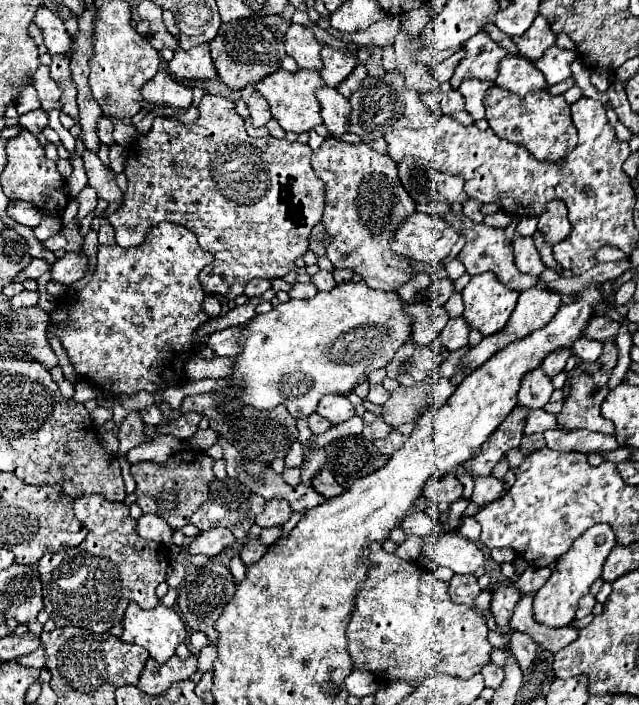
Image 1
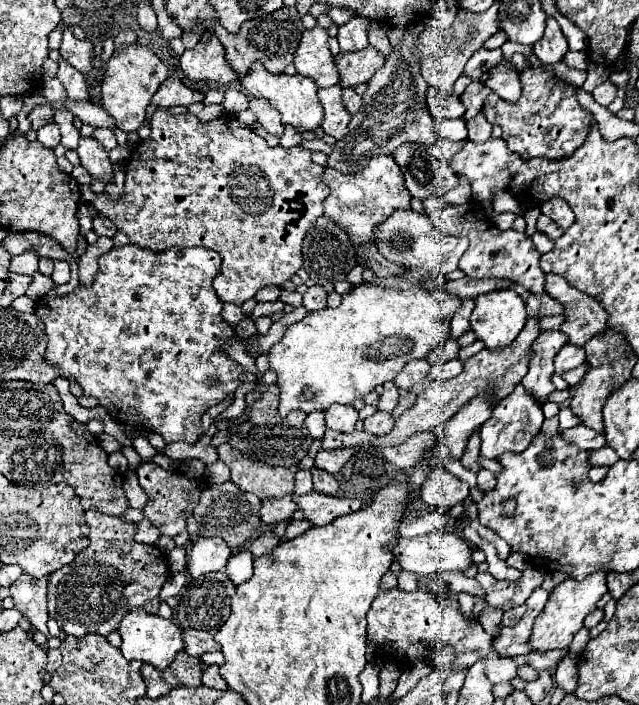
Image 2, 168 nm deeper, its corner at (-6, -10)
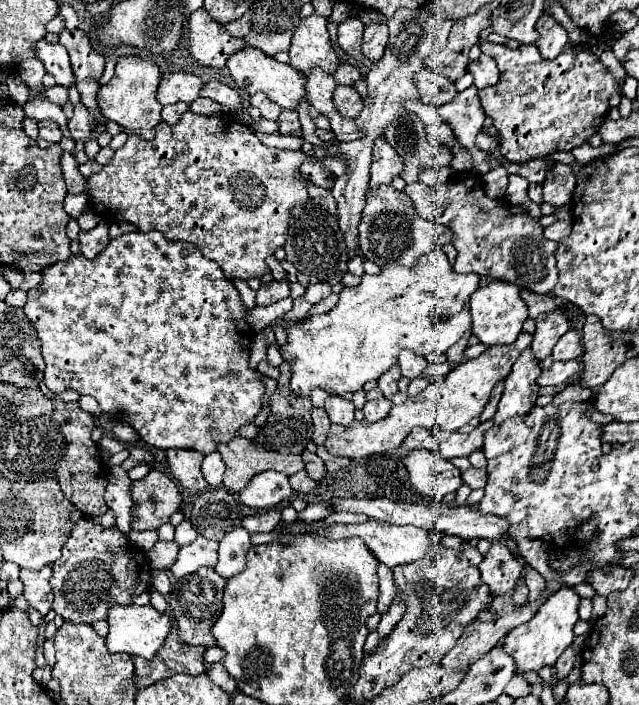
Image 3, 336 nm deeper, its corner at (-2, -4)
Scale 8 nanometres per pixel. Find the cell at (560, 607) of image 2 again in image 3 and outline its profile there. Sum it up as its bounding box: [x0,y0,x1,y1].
[504,586,580,676]

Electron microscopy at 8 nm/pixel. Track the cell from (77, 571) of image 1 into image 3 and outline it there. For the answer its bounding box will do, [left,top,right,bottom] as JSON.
[52,518,150,624]

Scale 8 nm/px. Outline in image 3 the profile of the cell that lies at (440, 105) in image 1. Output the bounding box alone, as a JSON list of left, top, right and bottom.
[414,66,456,106]

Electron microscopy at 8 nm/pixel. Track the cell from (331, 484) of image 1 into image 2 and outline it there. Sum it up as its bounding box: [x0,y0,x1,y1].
[312,468,338,496]

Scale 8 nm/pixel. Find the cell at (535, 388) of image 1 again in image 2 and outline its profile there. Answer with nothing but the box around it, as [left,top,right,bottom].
[522,330,568,404]

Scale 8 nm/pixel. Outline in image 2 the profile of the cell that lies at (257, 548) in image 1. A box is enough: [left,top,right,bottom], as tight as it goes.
[250,532,280,558]

